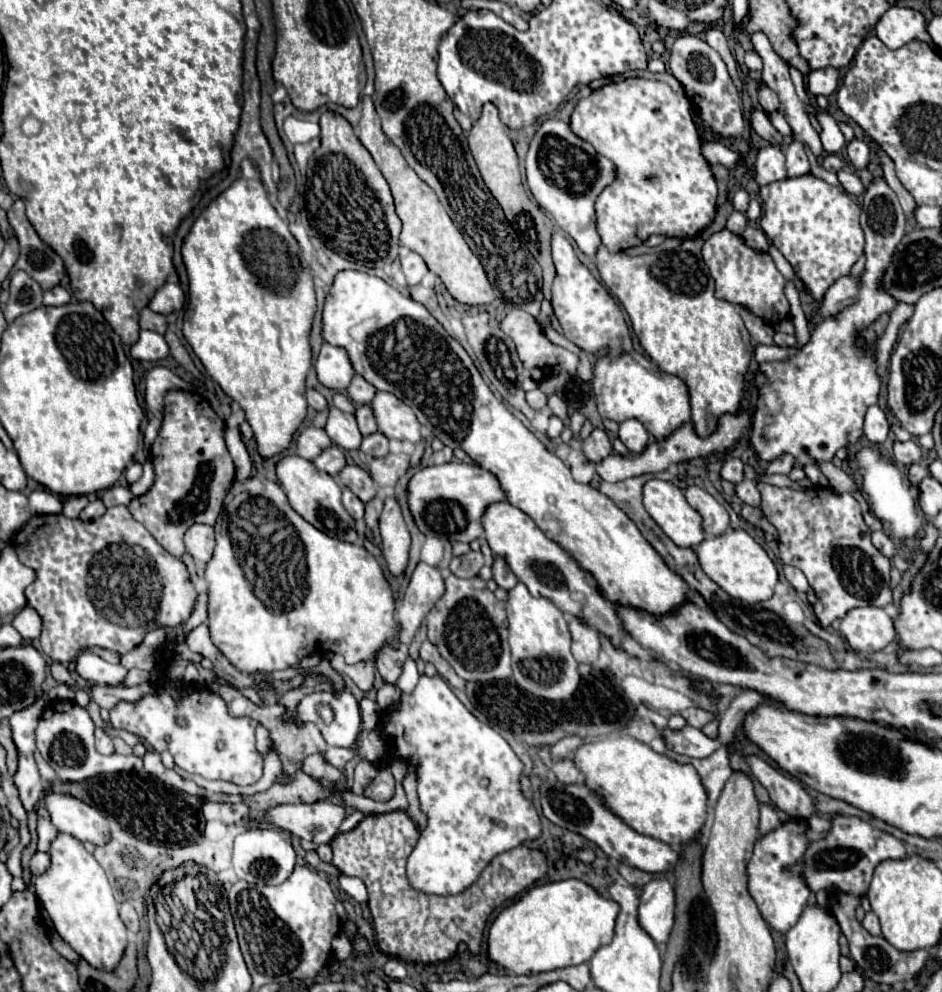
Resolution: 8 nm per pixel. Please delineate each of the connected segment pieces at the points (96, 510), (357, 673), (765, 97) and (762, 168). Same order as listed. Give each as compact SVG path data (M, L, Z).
M96 497L81 511L81 515L79 515L79 519L81 521L93 521L93 519L97 519L97 517L101 517L106 511L106 507L101 500L101 498Z
M333 655L331 665L333 665L333 669L337 669L341 675L351 677L361 691L365 691L365 693L371 691L373 679L375 679L375 663L373 663L373 661L361 661L361 663L355 663L355 665L347 665L341 655Z
M759 85L759 105L767 111L767 113L773 113L779 109L779 99L777 99L777 93L771 91L767 85Z
M779 147L759 149L755 159L755 181L759 185L769 185L779 179L787 179L783 151Z

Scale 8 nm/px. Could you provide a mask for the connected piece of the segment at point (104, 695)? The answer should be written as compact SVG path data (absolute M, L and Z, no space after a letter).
M143 683L143 685L137 685L137 687L109 687L109 685L95 685L91 689L91 699L111 711L119 701L139 701L139 697L145 697L147 693L153 693L155 691L155 685L153 683Z

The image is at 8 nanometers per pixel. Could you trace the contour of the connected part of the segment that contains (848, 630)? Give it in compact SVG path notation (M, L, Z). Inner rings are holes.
M857 607L851 609L841 621L841 633L847 643L857 651L875 653L895 641L893 619L881 607Z

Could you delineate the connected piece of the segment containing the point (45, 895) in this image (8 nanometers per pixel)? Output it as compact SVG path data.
M67 833L57 835L49 855L51 867L47 873L35 877L35 893L49 913L55 931L91 967L115 971L127 947L127 927L119 917L119 903L113 897L103 867L83 849L81 841Z

